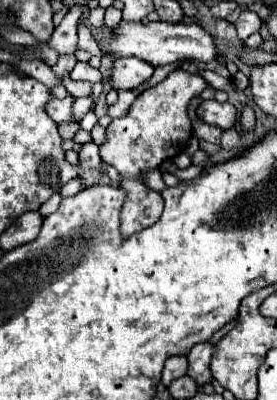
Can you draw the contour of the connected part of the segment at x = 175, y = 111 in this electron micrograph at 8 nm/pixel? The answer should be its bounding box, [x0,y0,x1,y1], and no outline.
[100,70,206,238]

